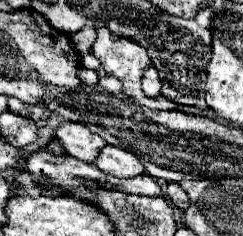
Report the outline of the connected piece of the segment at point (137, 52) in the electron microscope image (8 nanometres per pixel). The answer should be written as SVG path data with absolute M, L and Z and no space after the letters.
M107 28L97 30L97 40L93 42L91 50L105 72L121 80L123 94L143 104L143 92L139 90L139 86L141 72L151 66L147 52L131 40L121 40L119 36L113 36Z

